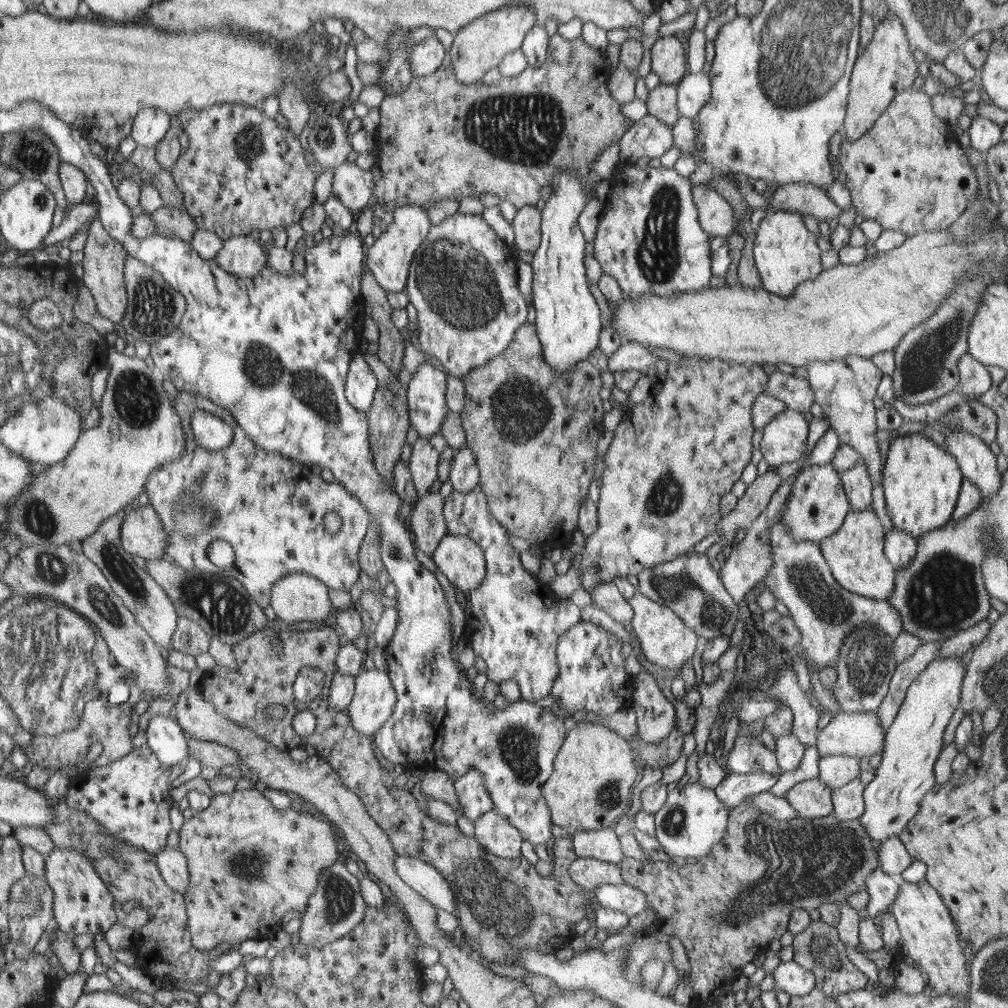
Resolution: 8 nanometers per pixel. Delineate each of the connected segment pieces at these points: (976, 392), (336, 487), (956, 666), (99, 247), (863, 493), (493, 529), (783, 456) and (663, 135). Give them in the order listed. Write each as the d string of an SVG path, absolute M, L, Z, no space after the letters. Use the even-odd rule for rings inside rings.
M964 352L957 361L958 386L963 400L977 400L991 389L991 380L984 366L968 352Z
M228 419L228 425L230 426L232 432L234 433L232 437L232 443L225 449L219 451L210 452L201 446L197 446L193 437L186 434L185 437L185 449L181 453L181 457L171 461L171 463L165 463L161 467L156 468L156 470L150 474L148 480L146 480L145 493L148 498L149 505L152 506L152 510L156 512L157 518L160 518L161 526L165 528L165 534L170 537L168 539L168 546L166 546L166 559L172 560L173 563L181 565L187 571L195 571L197 573L211 573L212 571L218 572L219 570L208 561L206 557L206 548L212 540L222 540L225 541L232 548L233 551L233 566L232 570L229 572L221 572L221 574L229 574L233 578L236 578L248 591L248 594L252 599L261 607L265 607L269 604L271 600L271 588L275 582L279 581L281 577L285 575L290 575L293 573L305 573L313 578L319 578L321 582L324 583L329 589L333 590L345 590L347 592L355 592L358 585L358 576L360 573L360 563L359 563L359 548L361 541L365 534L368 532L368 522L369 516L365 512L365 507L362 502L349 490L343 486L343 484L337 481L323 482L319 476L315 476L315 473L311 474L311 468L307 468L307 465L303 463L293 462L291 459L287 459L277 453L272 451L265 451L263 448L257 447L255 443L249 440L248 436L240 428L239 424L235 420ZM235 460L235 466L237 466L237 486L217 486L217 468L233 468L233 466L227 466L227 464L233 464ZM327 512L335 512L339 518L341 518L341 527L337 533L327 534L325 529L323 529L323 516Z
M953 656L929 662L928 666L910 682L893 722L884 733L881 760L875 768L873 779L864 786L862 792L864 811L858 817L860 825L866 830L874 846L875 856L877 856L876 846L881 840L890 836L898 836L905 823L909 822L909 819L917 812L923 795L934 786L933 765L944 746L941 741L943 730L960 702L963 675L964 667Z
M99 226L97 232L93 232L91 229L88 230L82 248L84 252L81 262L83 270L82 283L92 295L98 313L102 317L111 320L112 323L119 323L124 318L126 305L128 304L124 280L121 280L121 268L124 268L121 262L126 256L118 240L113 240L113 248L109 248L109 242L111 242L111 238L101 230L101 226Z
M861 460L856 465L839 472L840 483L851 511L863 512L870 506L872 482Z
M478 487L463 494L452 490L443 501L443 520L446 533L449 535L463 535L473 539L484 552L486 574L481 584L473 590L463 591L463 612L469 616L467 626L471 628L469 644L475 657L481 658L486 665L486 678L498 684L503 680L515 680L520 697L527 702L534 702L543 696L551 694L556 677L558 676L556 649L559 638L576 622L580 621L579 609L569 599L559 601L559 608L545 608L543 594L539 592L539 584L521 568L517 560L517 552L507 544L505 528L493 519L488 510L487 499Z
M783 411L761 429L759 451L769 468L799 461L806 450L808 423L803 414Z
M646 114L627 129L618 143L618 156L635 163L638 158L659 158L672 144L672 129Z

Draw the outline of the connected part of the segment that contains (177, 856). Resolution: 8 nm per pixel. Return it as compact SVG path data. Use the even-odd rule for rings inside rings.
M165 846L156 855L157 871L169 889L184 895L188 886L187 859L176 847Z

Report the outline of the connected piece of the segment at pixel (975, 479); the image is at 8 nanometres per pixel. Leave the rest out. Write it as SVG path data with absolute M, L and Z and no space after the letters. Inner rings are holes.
M947 431L944 436L946 453L955 459L963 478L977 485L981 502L986 502L1000 485L996 456L971 433Z

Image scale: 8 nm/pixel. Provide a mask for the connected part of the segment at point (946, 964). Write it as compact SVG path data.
M899 881L898 886L899 890L889 911L905 947L904 953L925 974L928 990L939 996L955 996L961 1000L968 998L965 977L967 965L964 965L962 945L941 898L926 881L917 884Z

